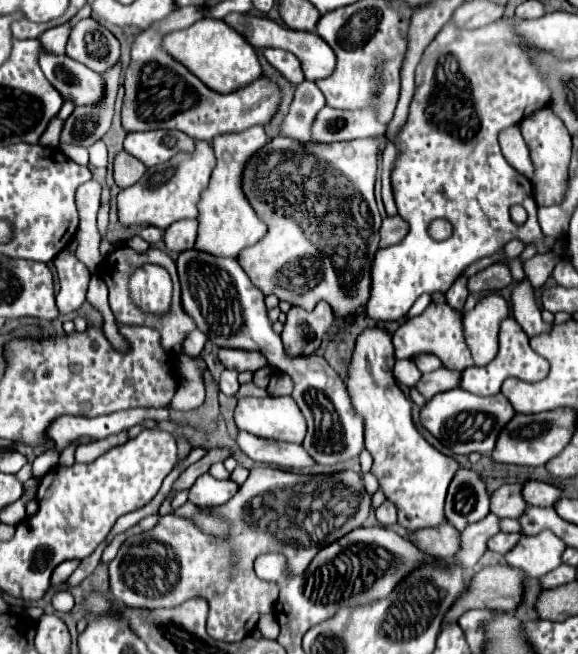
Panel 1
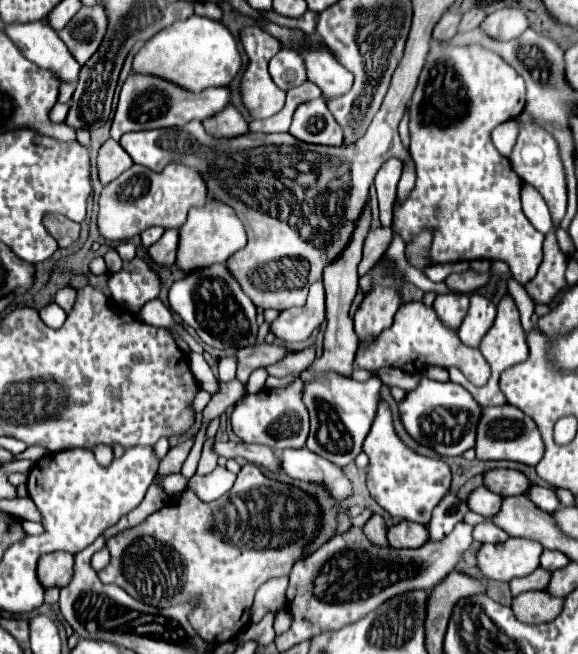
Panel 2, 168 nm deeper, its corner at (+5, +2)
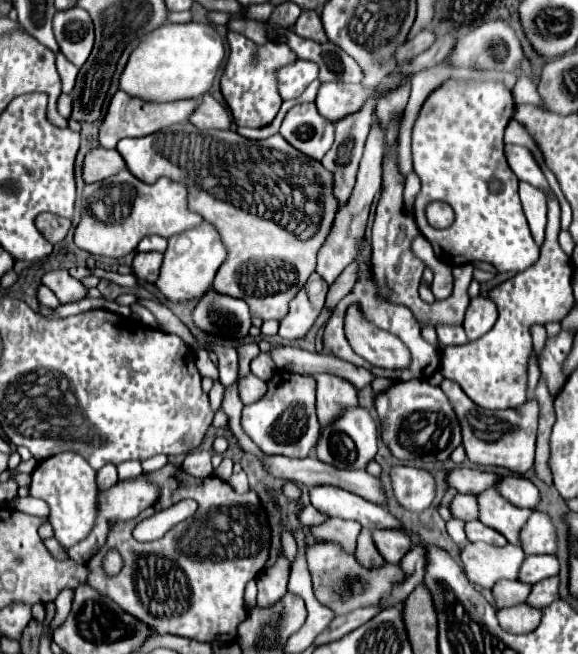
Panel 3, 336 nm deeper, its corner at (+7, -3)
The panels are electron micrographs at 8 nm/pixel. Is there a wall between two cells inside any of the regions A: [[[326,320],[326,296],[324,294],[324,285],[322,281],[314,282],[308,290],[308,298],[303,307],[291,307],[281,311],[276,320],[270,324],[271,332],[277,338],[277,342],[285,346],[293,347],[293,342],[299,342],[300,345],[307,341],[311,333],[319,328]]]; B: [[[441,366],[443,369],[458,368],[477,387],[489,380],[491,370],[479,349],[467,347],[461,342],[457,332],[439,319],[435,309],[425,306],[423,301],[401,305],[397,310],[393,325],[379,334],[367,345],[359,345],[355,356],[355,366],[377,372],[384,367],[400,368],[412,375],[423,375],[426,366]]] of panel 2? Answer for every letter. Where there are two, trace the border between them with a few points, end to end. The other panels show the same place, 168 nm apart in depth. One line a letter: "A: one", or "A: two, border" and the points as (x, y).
A: one
B: one

